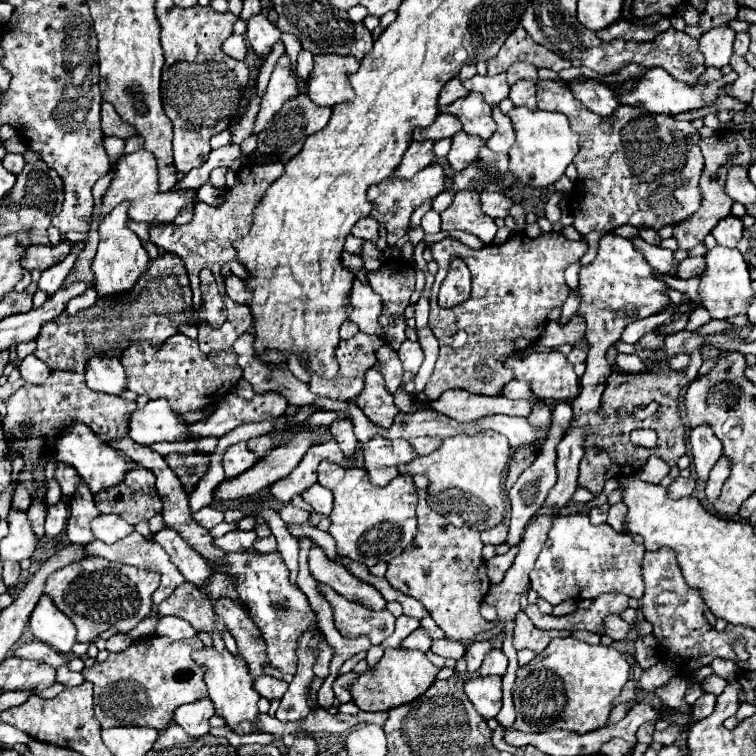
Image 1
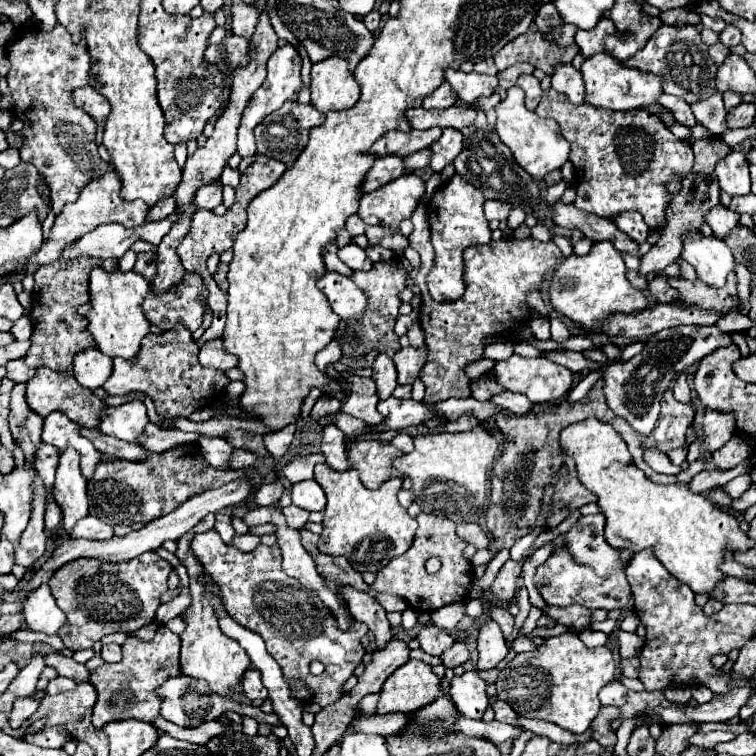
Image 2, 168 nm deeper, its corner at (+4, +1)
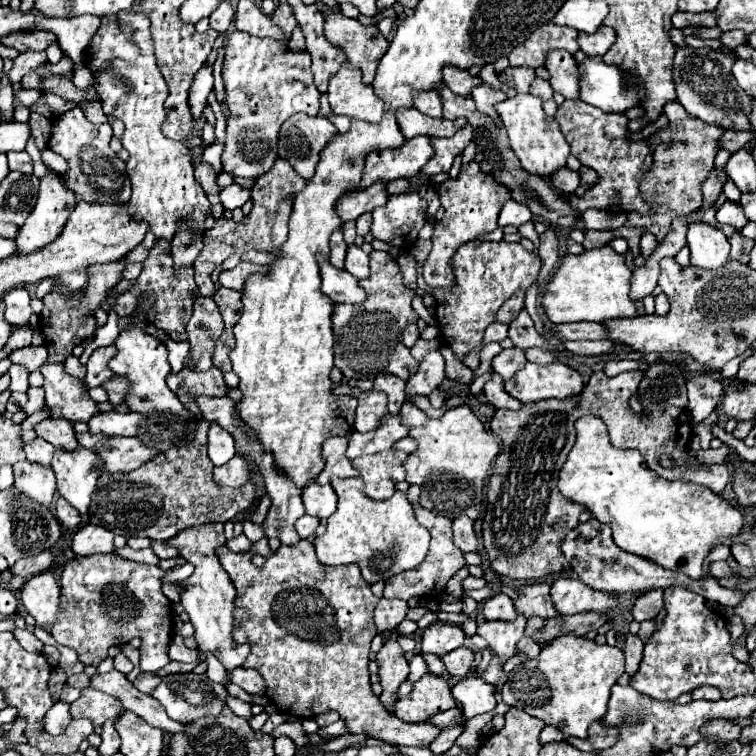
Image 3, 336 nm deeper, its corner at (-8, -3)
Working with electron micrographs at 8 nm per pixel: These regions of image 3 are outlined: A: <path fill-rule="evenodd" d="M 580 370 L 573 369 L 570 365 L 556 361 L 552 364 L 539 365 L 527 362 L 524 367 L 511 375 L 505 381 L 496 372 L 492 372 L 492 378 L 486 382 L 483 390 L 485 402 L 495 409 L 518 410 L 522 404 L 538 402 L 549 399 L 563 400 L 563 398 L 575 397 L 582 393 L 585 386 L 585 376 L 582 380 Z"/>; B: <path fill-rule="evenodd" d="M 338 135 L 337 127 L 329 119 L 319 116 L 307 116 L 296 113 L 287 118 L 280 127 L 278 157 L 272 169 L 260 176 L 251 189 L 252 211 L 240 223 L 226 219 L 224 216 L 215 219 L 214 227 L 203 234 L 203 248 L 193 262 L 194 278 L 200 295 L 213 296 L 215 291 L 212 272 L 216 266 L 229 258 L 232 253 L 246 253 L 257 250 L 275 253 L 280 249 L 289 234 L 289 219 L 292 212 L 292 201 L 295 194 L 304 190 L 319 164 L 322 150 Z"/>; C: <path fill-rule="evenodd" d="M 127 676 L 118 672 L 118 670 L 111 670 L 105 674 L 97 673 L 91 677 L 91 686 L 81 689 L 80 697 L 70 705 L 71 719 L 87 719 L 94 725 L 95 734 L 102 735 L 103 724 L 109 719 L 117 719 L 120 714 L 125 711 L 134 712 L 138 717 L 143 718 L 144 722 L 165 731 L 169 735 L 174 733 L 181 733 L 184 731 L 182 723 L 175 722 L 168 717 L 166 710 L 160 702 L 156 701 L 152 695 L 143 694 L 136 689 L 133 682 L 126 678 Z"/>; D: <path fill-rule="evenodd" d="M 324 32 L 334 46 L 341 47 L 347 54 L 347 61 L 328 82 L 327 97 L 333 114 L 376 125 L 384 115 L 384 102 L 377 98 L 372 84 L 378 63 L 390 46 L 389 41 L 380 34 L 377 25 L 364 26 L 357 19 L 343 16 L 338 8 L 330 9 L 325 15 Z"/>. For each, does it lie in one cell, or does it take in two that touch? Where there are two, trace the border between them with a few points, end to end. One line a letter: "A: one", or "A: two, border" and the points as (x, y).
A: two, border (505, 381), (505, 390), (521, 404)
B: two, border (279, 158), (285, 159), (307, 180)
C: two, border (90, 687), (110, 693), (119, 701), (124, 711)
D: two, border (347, 61), (351, 62), (360, 71), (362, 81), (371, 85)

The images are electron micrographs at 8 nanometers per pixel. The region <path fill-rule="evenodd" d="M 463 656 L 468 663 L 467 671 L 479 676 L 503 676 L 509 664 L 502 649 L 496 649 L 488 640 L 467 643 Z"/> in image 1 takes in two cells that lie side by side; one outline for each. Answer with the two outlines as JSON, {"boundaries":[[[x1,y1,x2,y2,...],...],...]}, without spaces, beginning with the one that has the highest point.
{"boundaries":[[[473,641,467,643,467,648,464,656,466,663,468,663,467,671,471,674,478,675,479,667,481,667,484,657,488,651,491,651,493,645,487,641]],[[492,647,491,651,488,651,484,661,479,667,479,676,491,676,498,675,503,676,506,673,509,660,502,652,502,649,496,649]]]}

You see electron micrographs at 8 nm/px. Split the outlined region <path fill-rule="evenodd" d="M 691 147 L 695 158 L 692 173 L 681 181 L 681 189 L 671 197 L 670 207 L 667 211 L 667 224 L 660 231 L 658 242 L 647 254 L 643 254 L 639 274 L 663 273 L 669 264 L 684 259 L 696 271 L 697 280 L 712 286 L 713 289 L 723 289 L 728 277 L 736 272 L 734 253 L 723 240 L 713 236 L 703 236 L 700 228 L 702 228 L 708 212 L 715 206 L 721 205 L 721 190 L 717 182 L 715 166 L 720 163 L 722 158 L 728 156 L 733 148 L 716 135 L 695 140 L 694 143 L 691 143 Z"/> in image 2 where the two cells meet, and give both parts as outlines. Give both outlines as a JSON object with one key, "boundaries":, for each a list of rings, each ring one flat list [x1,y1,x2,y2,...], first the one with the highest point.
{"boundaries":[[[712,135,708,138,695,140,694,143,691,143,692,151,694,153,694,167,692,167,692,173,688,174,688,177,684,178,681,181,681,189,677,192,676,195,671,197,670,207,668,207,667,211,667,224,665,224,665,228,661,230,661,235,651,248,647,254,643,254,643,258,641,259,639,274,648,275,651,272,653,273,663,273,665,268,672,264,674,261,681,260,681,253,683,249,684,239,691,233,699,232,704,224,705,219,707,218,708,212,712,210,715,206,719,206,720,204,720,187,717,182,717,177,715,174,715,166,720,163,720,160,725,156,728,156,733,151,733,148,728,146,720,136]],[[700,231,684,239,681,259,693,267,697,280,713,289,723,289,728,277,736,272,734,253,726,242,703,236]]]}

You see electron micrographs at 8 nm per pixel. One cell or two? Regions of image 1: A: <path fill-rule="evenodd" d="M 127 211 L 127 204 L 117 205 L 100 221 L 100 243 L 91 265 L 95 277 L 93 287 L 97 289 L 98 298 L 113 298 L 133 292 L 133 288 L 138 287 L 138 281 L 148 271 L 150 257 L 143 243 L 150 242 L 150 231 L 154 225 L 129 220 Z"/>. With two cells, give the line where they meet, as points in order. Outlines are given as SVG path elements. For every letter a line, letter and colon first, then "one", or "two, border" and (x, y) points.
A: two, border (128, 219), (126, 226), (143, 242)

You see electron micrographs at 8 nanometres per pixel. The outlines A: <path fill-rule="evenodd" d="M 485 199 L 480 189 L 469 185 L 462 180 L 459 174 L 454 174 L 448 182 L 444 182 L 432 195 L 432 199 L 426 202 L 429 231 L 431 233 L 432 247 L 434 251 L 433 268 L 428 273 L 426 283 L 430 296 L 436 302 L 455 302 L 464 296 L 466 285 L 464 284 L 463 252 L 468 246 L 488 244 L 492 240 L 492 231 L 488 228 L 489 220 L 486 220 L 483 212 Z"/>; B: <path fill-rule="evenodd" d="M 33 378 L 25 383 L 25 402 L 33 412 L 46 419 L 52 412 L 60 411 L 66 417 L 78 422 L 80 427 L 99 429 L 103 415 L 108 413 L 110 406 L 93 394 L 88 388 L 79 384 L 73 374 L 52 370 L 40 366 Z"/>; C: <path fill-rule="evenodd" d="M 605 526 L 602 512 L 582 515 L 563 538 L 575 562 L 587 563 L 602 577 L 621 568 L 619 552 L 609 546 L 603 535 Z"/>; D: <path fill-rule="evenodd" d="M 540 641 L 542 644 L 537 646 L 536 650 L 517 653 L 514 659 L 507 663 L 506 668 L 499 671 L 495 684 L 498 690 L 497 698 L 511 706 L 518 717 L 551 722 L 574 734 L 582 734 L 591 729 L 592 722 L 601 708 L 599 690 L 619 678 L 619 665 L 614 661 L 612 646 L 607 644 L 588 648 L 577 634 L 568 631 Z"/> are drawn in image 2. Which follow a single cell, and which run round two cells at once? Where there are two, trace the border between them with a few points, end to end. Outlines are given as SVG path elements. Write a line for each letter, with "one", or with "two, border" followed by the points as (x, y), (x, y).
A: one
B: one
C: one
D: one

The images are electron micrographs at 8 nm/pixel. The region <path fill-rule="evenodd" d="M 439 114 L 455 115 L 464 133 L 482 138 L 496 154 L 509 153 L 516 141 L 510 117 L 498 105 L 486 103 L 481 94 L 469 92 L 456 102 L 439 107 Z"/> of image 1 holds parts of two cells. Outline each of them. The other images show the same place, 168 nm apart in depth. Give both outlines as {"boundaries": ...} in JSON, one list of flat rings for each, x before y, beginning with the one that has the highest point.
{"boundaries":[[[469,92,448,106,439,107,439,114,455,115,462,123,461,130,464,133,480,137,484,141,490,139,496,129,492,106,485,102,483,95,475,92]],[[498,105,492,106,492,117,496,123,496,129,490,139,484,141,484,144,491,149,491,151,499,153,509,153,516,138,512,127,511,119,505,115]]]}

